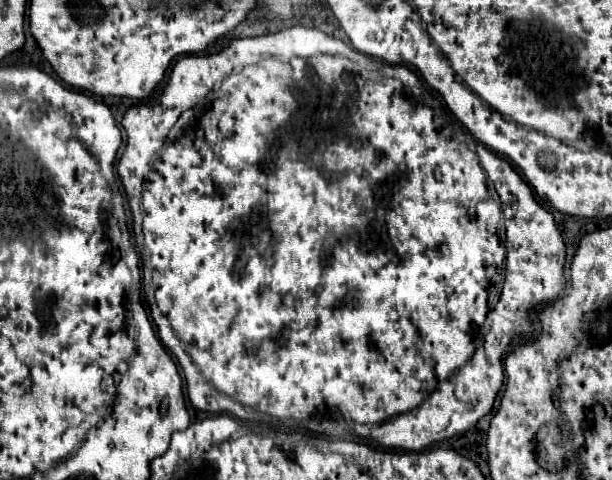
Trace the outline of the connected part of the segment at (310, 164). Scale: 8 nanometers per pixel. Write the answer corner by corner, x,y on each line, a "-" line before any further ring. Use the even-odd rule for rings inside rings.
294,26
289,29
282,30
273,34
266,34
263,37
253,37
253,39
233,39
225,49
221,49
219,53
211,53
211,55
189,55
189,57
181,57
171,73
169,73
169,81
167,85
163,87
161,95
153,97
153,99
147,99
147,101
141,101
141,103
135,103
135,107
131,107
125,117
123,117
123,127
127,131
127,147
125,147
125,153
121,155
119,163
117,163
117,173
121,177
121,183
125,187
125,193
129,195
129,207
131,207
131,213
133,213
133,233
135,233
135,241
137,241
137,247
141,249
143,245
143,233
145,233
145,247
149,251
149,257
141,257
143,261
143,292
145,296
146,304
150,309
150,315
152,320
157,325
157,333
159,333
159,339
163,341
163,345
177,357
183,373
185,373
185,379
187,379
187,395
189,395
189,401
195,409
199,411
205,411
205,413
229,413
233,417
243,421
259,421
259,423
267,423
276,426
284,426
284,428
298,427
303,431
313,431
317,435
327,435
327,437
357,437
357,439
365,439
365,441
373,441
373,445
379,445
383,449
403,449
403,451
423,451
427,447
431,447
433,443
439,443
439,441
445,441
445,439
451,439
463,431
467,431
469,427
473,427
483,415
487,415
493,407
493,401
497,397
497,391
499,391
499,385
503,381
503,353
511,341
513,335
517,333
525,333
529,335
531,333
531,325
529,325
529,309
541,305
541,303
547,303
547,301
553,301
559,291
563,289
565,285
565,277
563,277
563,263
565,263
565,243
561,239
561,233
557,231
555,227
555,221
553,221
553,215
549,211
545,211
543,207
537,202
534,197
532,189
529,189
529,185
513,171
513,167
507,163
507,167
483,167
485,173
489,175
489,179
493,181
497,193
499,193
499,199
501,199
501,205
503,205
503,215
505,215
505,229
507,229
507,269
505,269
505,287
503,287
503,293
499,297
499,303
489,311
489,293
491,293
491,287
499,281
501,277
501,271
505,267
505,245
503,245
503,239
501,239
501,229
503,229
503,223
501,223
501,205
497,203
497,199
491,195
489,187
487,187
487,175
483,173
481,165
479,165
479,155
475,151
477,147
477,141
474,143
465,143
465,131
463,127
451,119
449,115
439,115
439,111
435,111
431,107
431,103
423,101
423,97
415,97
415,95
409,95
405,91
405,85
403,81
397,79
397,65
385,65
385,63
379,63
379,61
373,61
371,57
347,47
343,41
339,39
333,39
329,35
325,35
323,31
319,29
305,28
301,26
-
227,75
231,75
231,89
227,87
225,89
225,95
223,95
223,87
215,93
215,99
213,101
201,101
207,97
207,93
213,89
215,83
223,81
-
191,109
191,117
189,121
185,121
183,125
179,125
179,129
173,129
171,135
169,129
177,123
177,119
181,117
183,111
-
319,171
325,171
325,177
317,175
-
141,193
143,193
143,233
141,233
-
265,225
269,225
271,229
271,235
273,235
273,241
271,241
271,247
265,247
265,253
261,253
263,247
261,245
261,237
265,233
-
359,239
375,239
375,241
381,241
381,243
389,243
389,247
385,249
375,249
375,251
363,251
359,249
-
483,335
483,341
477,343
477,337

